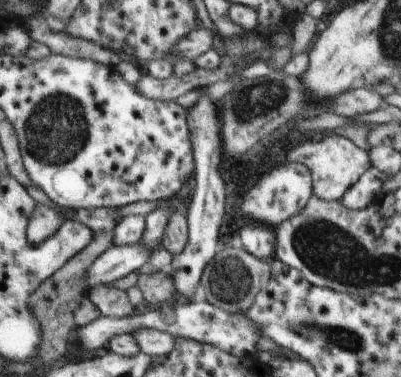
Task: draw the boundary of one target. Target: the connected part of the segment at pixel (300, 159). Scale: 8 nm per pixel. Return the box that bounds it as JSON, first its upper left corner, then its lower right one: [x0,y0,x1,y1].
[282,135,371,201]

